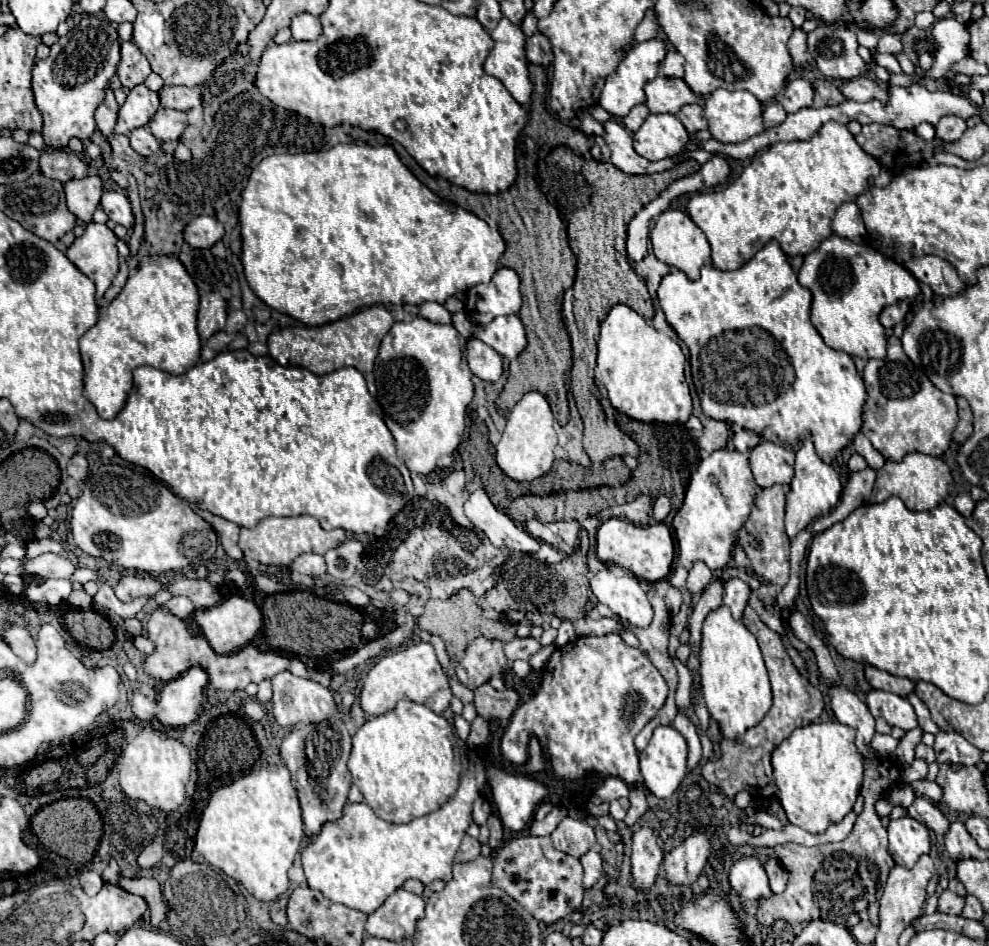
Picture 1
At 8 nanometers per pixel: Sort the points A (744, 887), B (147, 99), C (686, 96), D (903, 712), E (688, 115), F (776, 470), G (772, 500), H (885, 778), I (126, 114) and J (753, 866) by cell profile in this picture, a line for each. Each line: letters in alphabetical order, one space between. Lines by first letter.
A J
B I
C
D
E
F
G
H

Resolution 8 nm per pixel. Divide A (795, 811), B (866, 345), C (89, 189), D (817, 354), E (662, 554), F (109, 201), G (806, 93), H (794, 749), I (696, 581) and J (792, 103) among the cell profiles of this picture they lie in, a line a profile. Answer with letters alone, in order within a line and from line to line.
A H
B
C
D
E
F
G J
I

